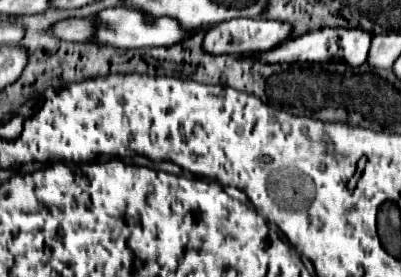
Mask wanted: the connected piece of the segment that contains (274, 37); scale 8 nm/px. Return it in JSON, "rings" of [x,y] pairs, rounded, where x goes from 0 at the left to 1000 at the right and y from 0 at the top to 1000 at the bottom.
{"rings":[[[591,65],[536,87],[516,108],[506,144],[506,181],[521,195],[626,195],[686,173],[711,152],[726,123],[726,94],[716,79],[686,72],[626,72]]]}

